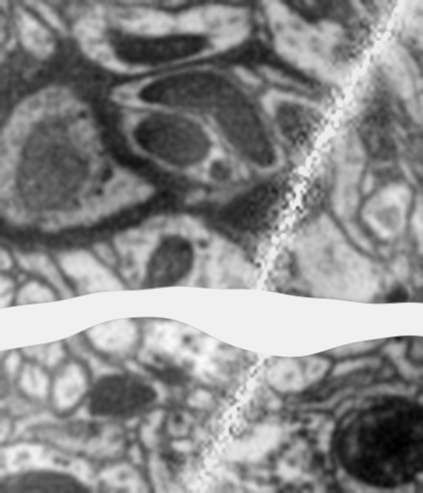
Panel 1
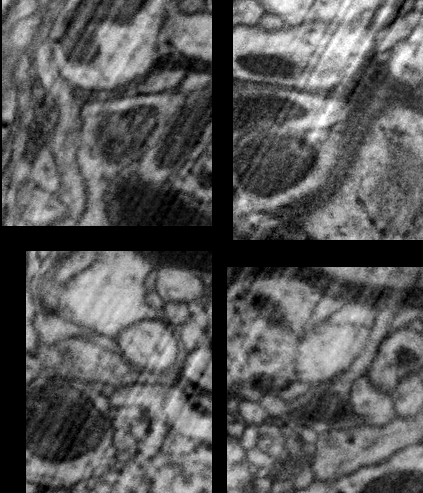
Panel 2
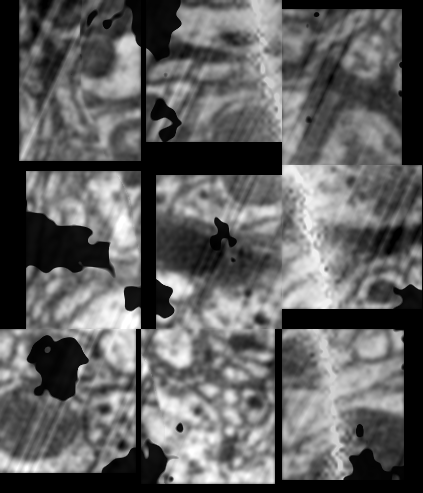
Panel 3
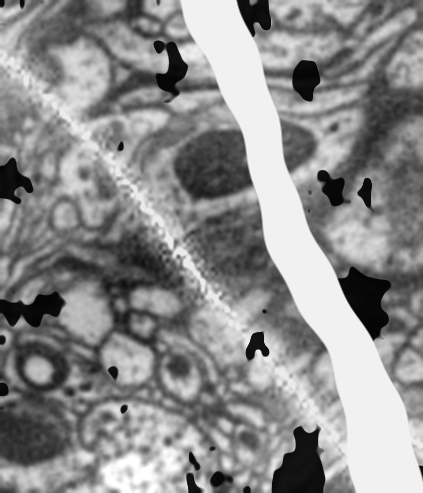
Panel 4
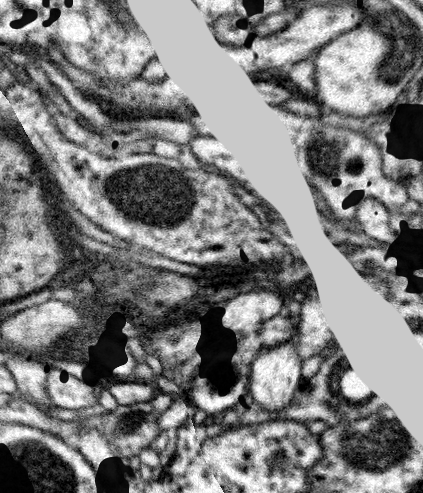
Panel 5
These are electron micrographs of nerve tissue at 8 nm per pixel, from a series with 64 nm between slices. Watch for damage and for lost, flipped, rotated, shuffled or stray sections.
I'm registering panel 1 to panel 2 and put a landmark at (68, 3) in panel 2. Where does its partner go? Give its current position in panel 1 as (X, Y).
(362, 8)

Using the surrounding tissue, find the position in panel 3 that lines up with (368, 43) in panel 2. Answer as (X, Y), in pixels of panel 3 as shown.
(320, 33)

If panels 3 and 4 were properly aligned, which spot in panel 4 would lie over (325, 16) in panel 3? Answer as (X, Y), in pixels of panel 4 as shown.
(370, 15)

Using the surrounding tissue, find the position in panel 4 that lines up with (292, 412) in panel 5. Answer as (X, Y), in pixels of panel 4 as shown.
(109, 395)

